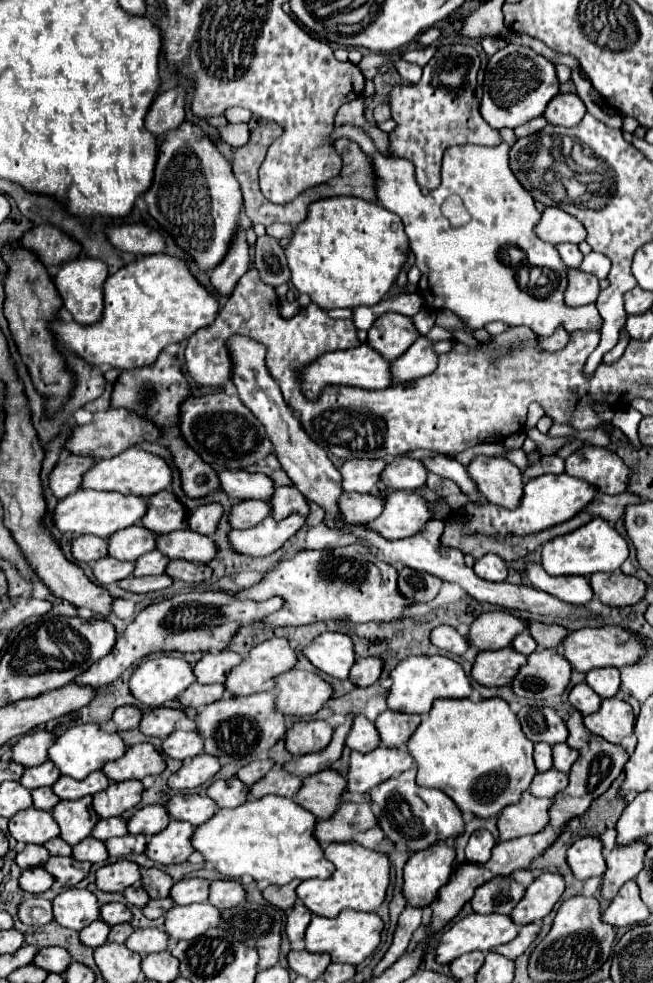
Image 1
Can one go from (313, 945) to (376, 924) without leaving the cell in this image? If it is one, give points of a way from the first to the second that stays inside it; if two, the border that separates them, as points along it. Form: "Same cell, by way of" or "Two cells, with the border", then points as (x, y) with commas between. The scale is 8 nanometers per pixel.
Same cell, by way of (316, 945), (348, 931)

